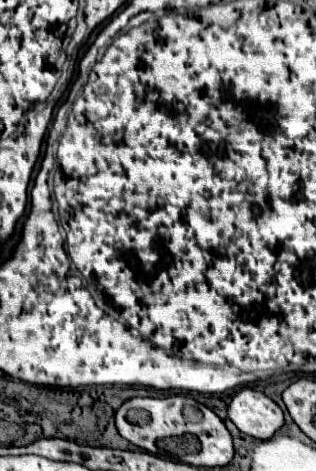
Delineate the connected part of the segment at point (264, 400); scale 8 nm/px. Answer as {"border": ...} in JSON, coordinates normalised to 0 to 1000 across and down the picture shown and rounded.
{"border":[[[772,824],[722,858],[722,887],[747,909],[797,930],[848,934],[899,900],[899,879],[848,841],[816,828]]]}

